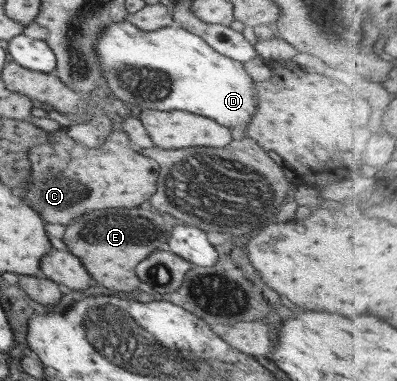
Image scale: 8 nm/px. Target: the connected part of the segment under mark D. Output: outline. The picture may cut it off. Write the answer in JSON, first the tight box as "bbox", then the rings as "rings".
{"bbox":[94,21,256,132],"rings":[[[119,21],[106,26],[94,49],[108,90],[134,107],[192,112],[243,132],[254,115],[256,90],[243,63],[219,54],[200,36],[180,26],[146,31],[132,22]]]}

